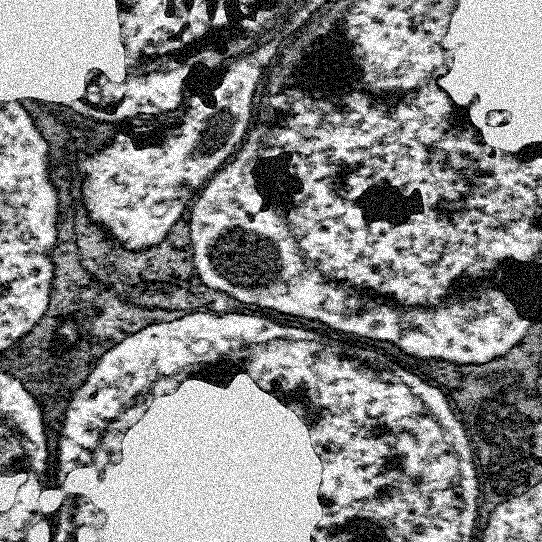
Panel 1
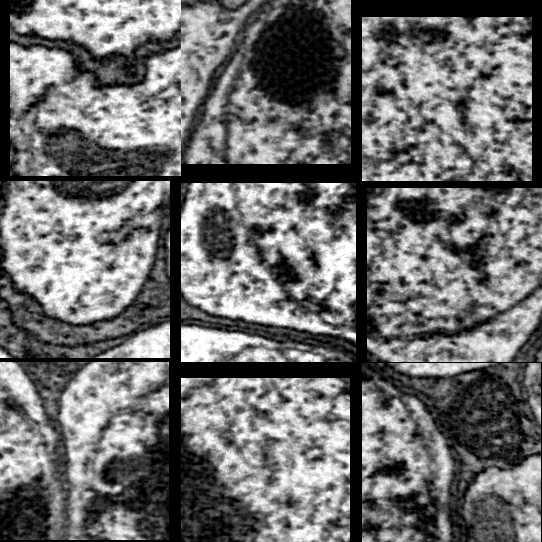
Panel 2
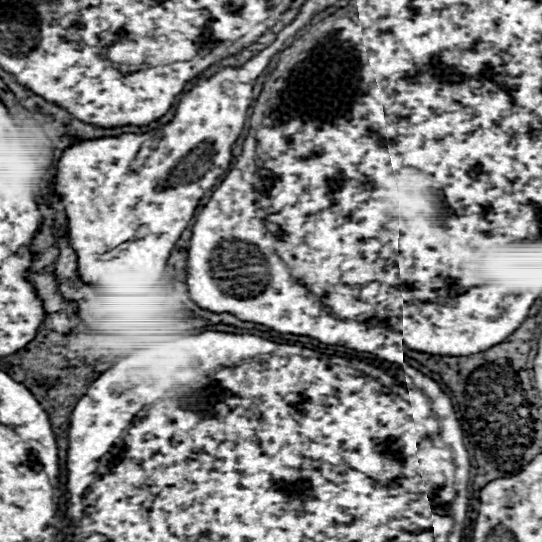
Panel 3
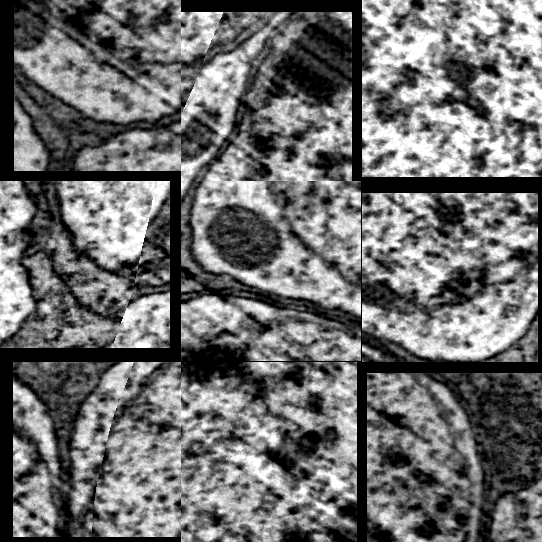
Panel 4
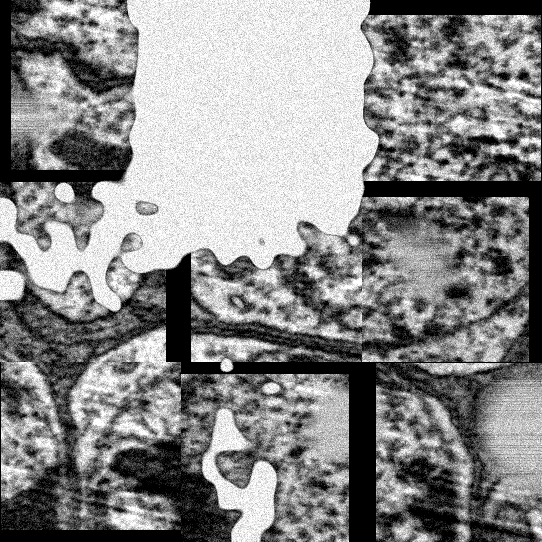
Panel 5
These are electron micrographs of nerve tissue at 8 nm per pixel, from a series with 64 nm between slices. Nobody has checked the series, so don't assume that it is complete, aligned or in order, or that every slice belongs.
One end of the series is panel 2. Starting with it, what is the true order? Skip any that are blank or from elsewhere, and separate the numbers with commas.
2, 5, 3, 4, 1

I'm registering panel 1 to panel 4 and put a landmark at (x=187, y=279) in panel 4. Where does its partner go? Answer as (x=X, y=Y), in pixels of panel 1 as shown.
(x=184, y=298)

